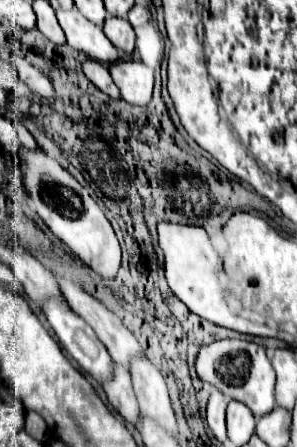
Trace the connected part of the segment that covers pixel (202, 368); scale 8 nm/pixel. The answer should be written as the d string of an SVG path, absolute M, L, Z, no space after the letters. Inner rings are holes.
M216 340L200 346L194 362L196 374L202 382L216 386L226 398L246 404L256 418L272 412L274 402L274 368L266 356L264 346L250 340Z

